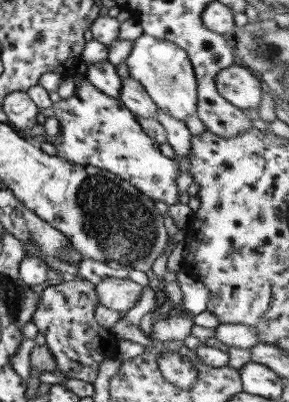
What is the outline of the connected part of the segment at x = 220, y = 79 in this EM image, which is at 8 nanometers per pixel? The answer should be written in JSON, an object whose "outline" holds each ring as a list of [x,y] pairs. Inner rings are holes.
{"outline":[[[237,62],[216,73],[216,91],[226,101],[240,109],[252,109],[260,105],[265,84],[250,69]]]}

